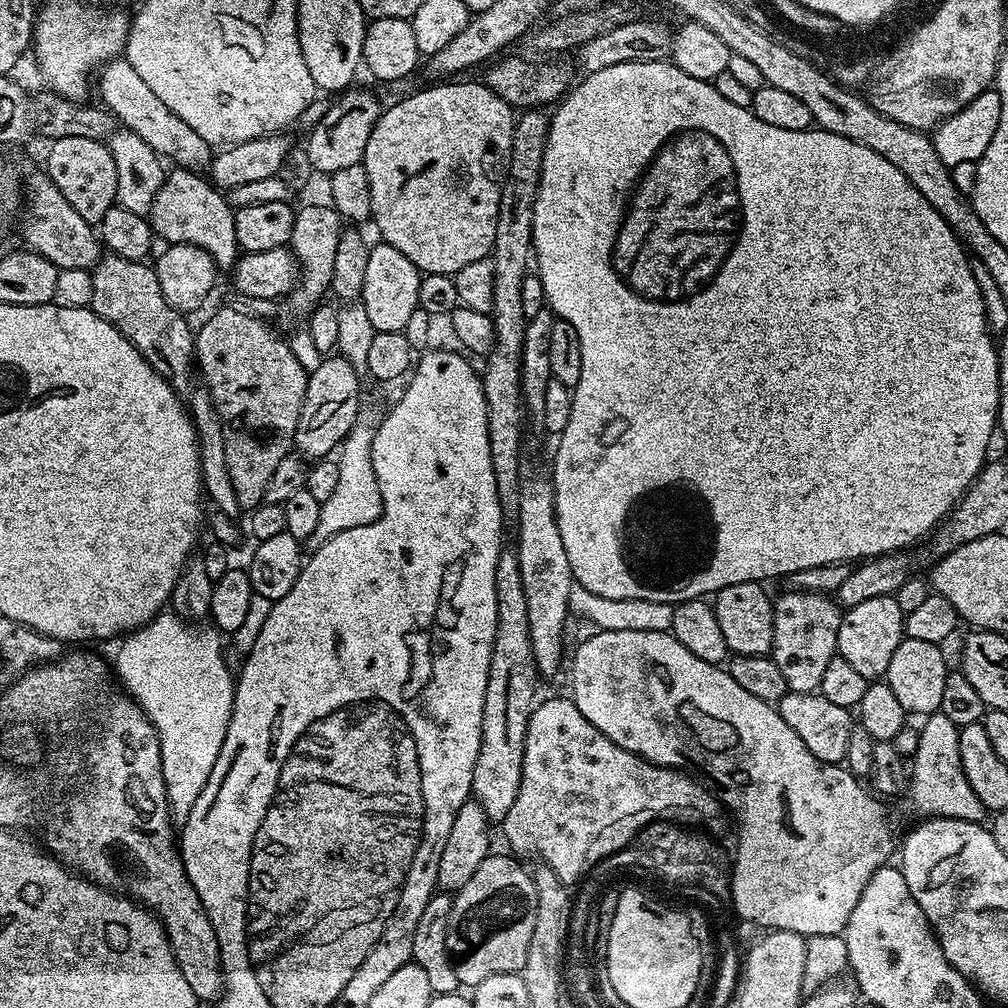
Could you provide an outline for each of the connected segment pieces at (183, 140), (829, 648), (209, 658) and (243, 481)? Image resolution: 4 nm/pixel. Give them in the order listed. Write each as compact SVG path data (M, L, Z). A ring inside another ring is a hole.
M126 58L108 61L99 69L98 80L99 76L101 100L99 103L123 127L138 134L138 138L142 138L146 146L154 149L157 156L165 161L173 160L171 162L173 165L189 170L204 170L211 165L213 145L207 144L197 132L186 126L186 122L182 122L182 118L175 116L166 106L166 102L162 102L162 98L158 98L158 94L154 94L154 90L150 90L146 82L142 82L141 76L135 72L134 66L130 66Z
M787 590L781 591L782 594L778 595L774 600L774 607L772 613L774 614L774 642L772 643L772 651L770 658L778 666L778 670L782 670L782 678L786 678L786 686L789 692L814 692L817 691L822 682L822 673L826 671L826 665L830 662L832 656L837 655L836 643L838 642L838 626L840 625L840 618L842 615L842 609L839 604L831 595L823 592L789 592Z
M161 614L149 620L143 628L125 635L116 652L114 676L124 683L123 691L139 704L148 721L156 728L162 754L162 778L166 782L169 809L177 821L188 818L188 812L198 802L202 786L214 772L214 762L222 750L228 723L232 717L234 672L224 661L224 648L220 645L221 633L215 627L200 628L199 623L183 620L175 614Z
M221 306L194 332L194 360L199 375L200 372L204 375L203 387L207 388L222 422L222 434L226 438L226 470L230 470L230 483L234 486L236 501L244 510L265 503L267 483L273 477L278 462L293 451L296 427L308 385L309 373L295 358L289 341L284 336L275 336L266 325L263 319Z

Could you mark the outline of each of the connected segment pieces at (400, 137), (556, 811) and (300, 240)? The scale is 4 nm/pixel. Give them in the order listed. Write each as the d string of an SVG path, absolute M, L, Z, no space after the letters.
M436 82L433 88L413 91L398 106L383 109L370 134L370 142L366 142L363 165L366 178L370 178L370 206L372 207L371 223L376 224L380 231L379 239L383 243L394 246L394 250L402 250L410 262L419 268L421 273L433 276L442 274L453 277L462 266L470 266L470 262L489 259L494 246L494 226L498 226L498 202L500 201L500 186L508 174L508 159L512 153L512 126L514 110L498 94L488 89L487 83L480 84L452 84L456 82Z
M567 695L556 696L553 700L541 699L539 703L533 707L530 714L530 722L526 726L526 742L524 743L524 761L522 762L522 778L520 779L520 789L518 790L518 798L514 798L514 806L510 806L510 814L506 814L506 818L502 821L504 828L504 840L513 848L511 851L517 857L524 858L524 855L531 850L532 844L540 851L543 863L549 870L555 874L561 883L565 886L572 886L581 878L585 877L589 871L597 863L602 860L615 857L618 851L627 847L633 839L645 827L644 820L644 772L640 767L645 767L646 761L640 756L636 756L630 750L622 750L622 746L618 746L614 742L610 742L610 738L606 738L606 734L602 734L602 730L598 730L598 726L594 726L594 722L590 722L582 714L582 710L578 710L578 706Z
M331 203L308 204L296 212L296 221L290 241L290 251L298 265L298 283L290 293L290 301L301 314L307 314L325 299L326 289L332 283L334 253L338 251L338 238L342 231L342 218Z

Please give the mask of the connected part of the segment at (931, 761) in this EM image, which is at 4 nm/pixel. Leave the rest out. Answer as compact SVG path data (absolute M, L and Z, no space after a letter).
M933 712L923 721L924 729L916 740L916 757L910 760L910 783L906 796L924 818L934 816L952 816L956 820L980 818L986 809L978 802L978 794L970 790L970 782L966 782L966 774L962 770L962 758L958 754L958 738L960 729L946 714Z

